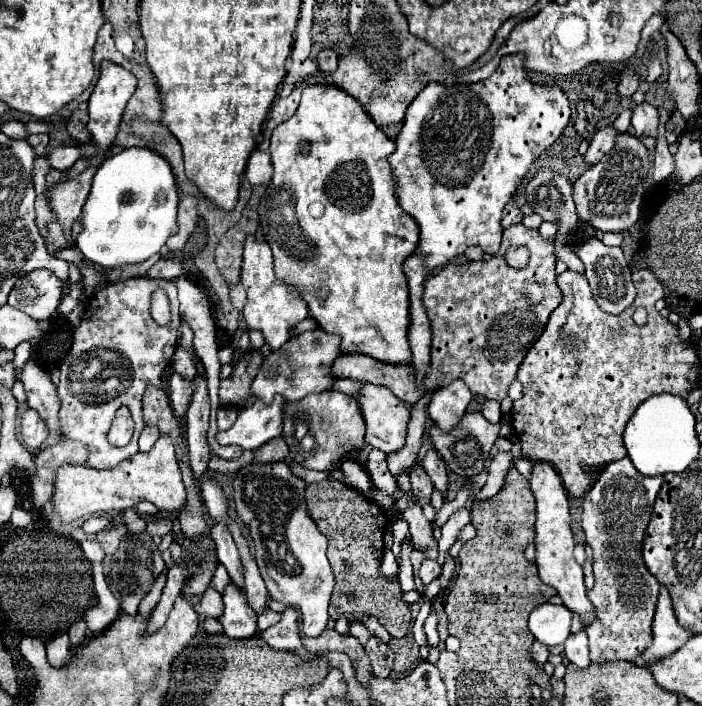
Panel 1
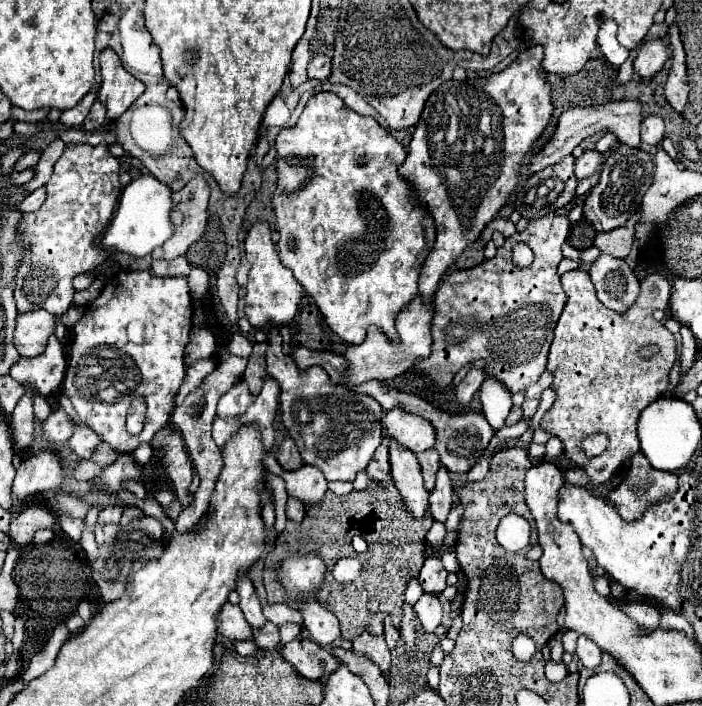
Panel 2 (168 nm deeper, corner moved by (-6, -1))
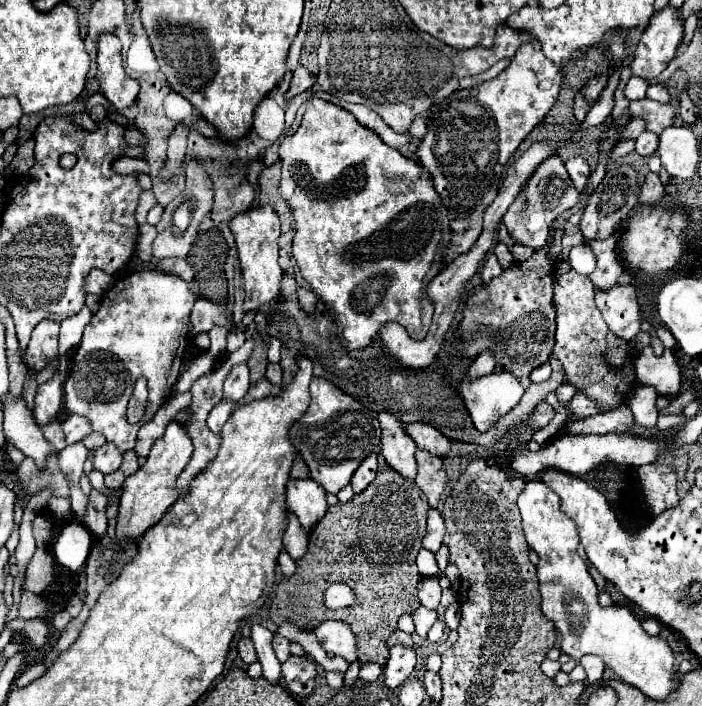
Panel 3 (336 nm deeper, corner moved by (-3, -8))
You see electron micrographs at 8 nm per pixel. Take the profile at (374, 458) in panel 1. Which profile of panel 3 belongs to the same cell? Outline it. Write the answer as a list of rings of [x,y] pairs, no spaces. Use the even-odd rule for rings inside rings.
[[[372,453],[372,455],[368,455],[368,459],[364,459],[364,463],[356,469],[356,475],[352,477],[350,485],[352,485],[354,493],[364,491],[372,483],[372,479],[376,477],[376,469],[378,469],[378,455]]]

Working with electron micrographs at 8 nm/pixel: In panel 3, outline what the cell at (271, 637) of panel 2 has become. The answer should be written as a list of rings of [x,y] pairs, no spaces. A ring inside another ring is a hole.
[[[274,635],[272,643],[274,643],[274,653],[276,653],[278,661],[284,663],[290,657],[290,643],[288,643],[288,639],[284,639],[280,635]]]

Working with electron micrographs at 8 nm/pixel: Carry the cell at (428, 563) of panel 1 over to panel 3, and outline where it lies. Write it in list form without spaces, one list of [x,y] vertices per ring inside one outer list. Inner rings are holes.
[[[422,577],[418,583],[418,599],[428,609],[438,609],[440,605],[440,585],[438,577]]]

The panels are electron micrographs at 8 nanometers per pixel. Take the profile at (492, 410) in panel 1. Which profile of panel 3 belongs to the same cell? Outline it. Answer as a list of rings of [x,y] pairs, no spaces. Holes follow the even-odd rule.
[[[504,371],[480,377],[474,383],[464,379],[460,393],[476,429],[488,431],[500,417],[518,405],[524,389],[514,375]]]

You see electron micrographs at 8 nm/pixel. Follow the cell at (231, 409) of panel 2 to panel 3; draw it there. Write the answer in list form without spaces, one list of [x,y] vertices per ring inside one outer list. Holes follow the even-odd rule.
[[[238,365],[230,371],[230,375],[224,381],[224,401],[240,403],[244,395],[250,389],[250,379],[248,379],[248,365]]]

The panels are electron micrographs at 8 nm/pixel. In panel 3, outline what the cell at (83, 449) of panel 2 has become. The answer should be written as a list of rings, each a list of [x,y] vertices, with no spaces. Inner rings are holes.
[[[104,443],[102,447],[96,447],[92,453],[92,465],[96,471],[102,471],[104,475],[116,471],[122,463],[122,453],[112,445]]]

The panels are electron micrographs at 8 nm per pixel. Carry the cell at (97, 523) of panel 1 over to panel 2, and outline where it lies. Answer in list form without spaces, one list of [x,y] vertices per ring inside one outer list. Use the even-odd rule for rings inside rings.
[[[107,506],[101,510],[99,514],[99,522],[111,522],[111,524],[119,524],[121,518],[121,506]]]

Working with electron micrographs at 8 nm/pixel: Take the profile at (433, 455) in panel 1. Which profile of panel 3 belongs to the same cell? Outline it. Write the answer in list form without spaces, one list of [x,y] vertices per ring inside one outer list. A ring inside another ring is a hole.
[[[430,509],[428,529],[426,529],[426,535],[422,539],[422,547],[436,553],[440,549],[440,545],[442,545],[442,537],[444,537],[444,519],[442,519],[438,509]]]

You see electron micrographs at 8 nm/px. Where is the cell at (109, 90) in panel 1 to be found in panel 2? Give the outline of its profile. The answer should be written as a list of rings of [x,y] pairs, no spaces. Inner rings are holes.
[[[107,48],[101,52],[101,88],[97,98],[107,106],[107,116],[117,120],[141,94],[145,84],[133,78],[123,66],[119,56]]]

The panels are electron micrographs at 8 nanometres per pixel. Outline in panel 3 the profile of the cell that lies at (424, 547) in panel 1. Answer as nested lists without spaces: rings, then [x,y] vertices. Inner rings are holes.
[[[380,413],[380,429],[382,429],[382,457],[386,463],[404,475],[404,479],[414,481],[416,479],[416,443],[406,435],[402,423],[390,415]]]

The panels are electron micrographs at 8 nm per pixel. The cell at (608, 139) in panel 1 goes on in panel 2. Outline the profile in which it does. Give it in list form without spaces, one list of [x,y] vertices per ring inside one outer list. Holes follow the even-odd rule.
[[[591,150],[591,152],[583,152],[583,156],[579,156],[575,160],[575,176],[577,178],[587,178],[593,172],[597,172],[597,166],[601,164],[601,154]]]

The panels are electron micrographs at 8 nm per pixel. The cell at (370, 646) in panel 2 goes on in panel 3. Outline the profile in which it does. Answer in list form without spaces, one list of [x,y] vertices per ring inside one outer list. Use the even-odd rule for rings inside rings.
[[[366,663],[366,665],[360,665],[360,679],[364,681],[376,681],[380,675],[382,675],[382,665],[378,663]]]

